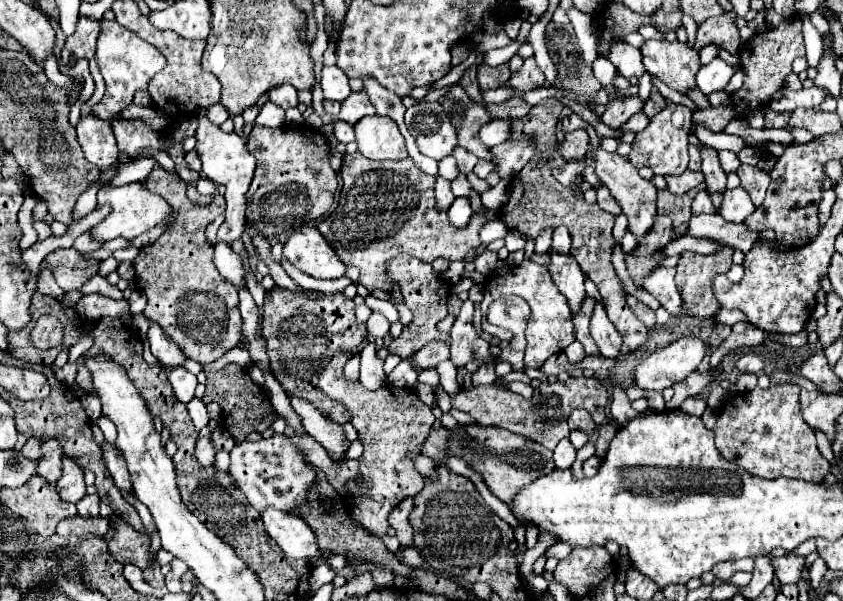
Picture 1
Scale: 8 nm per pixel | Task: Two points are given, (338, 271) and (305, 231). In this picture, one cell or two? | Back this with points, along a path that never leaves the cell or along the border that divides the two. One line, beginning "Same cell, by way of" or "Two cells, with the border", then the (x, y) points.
Same cell, by way of (333, 270), (310, 236)

